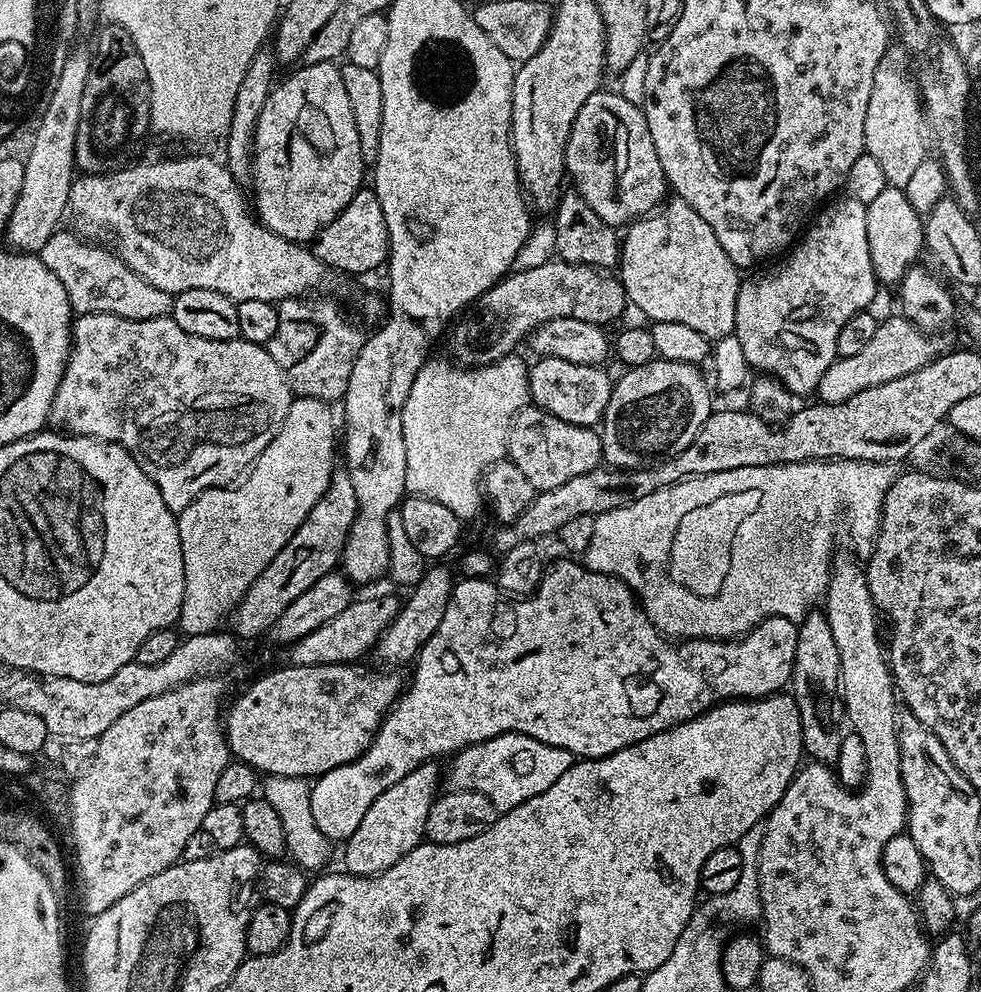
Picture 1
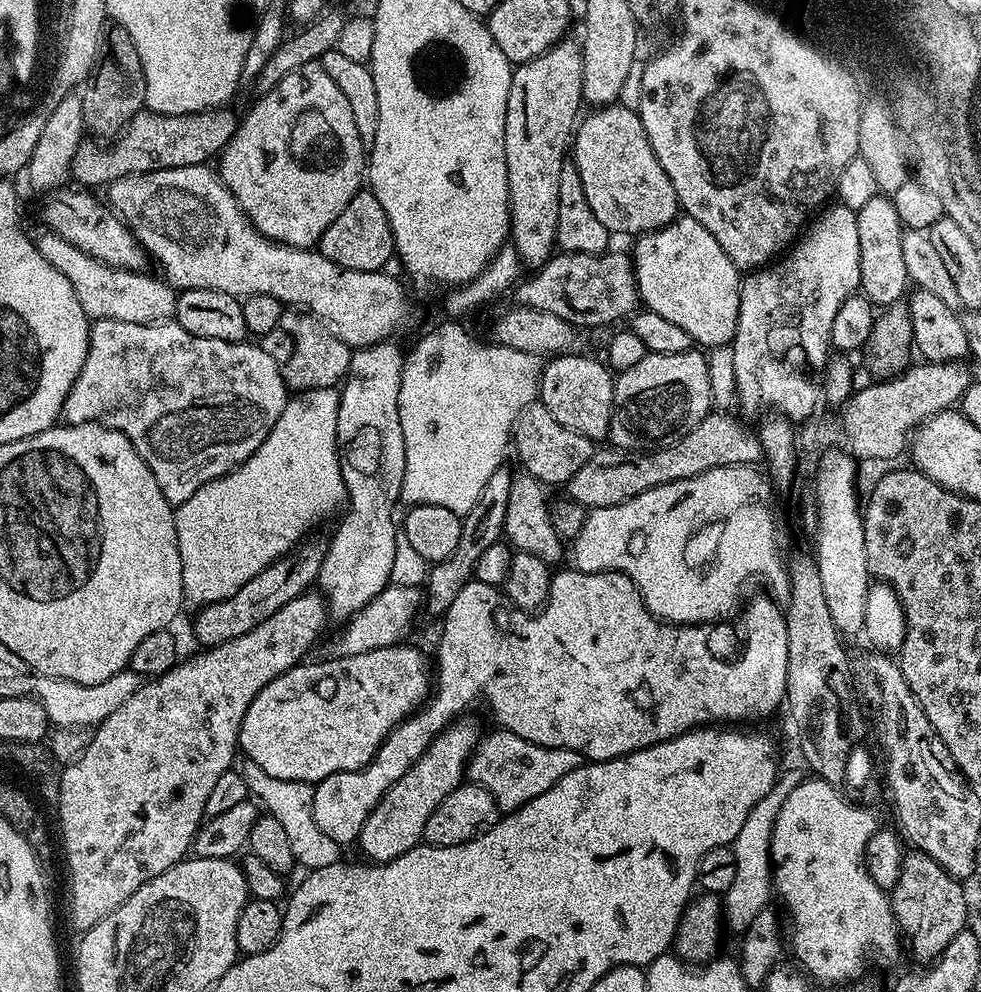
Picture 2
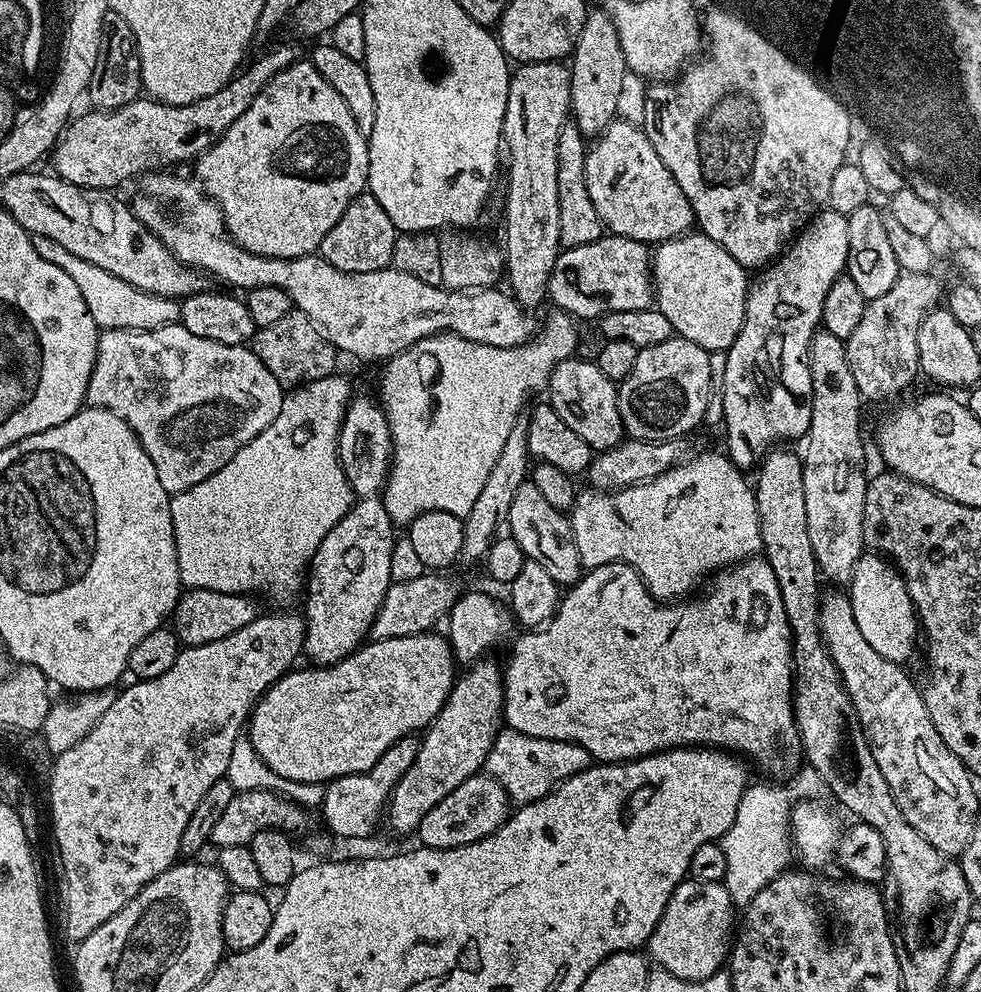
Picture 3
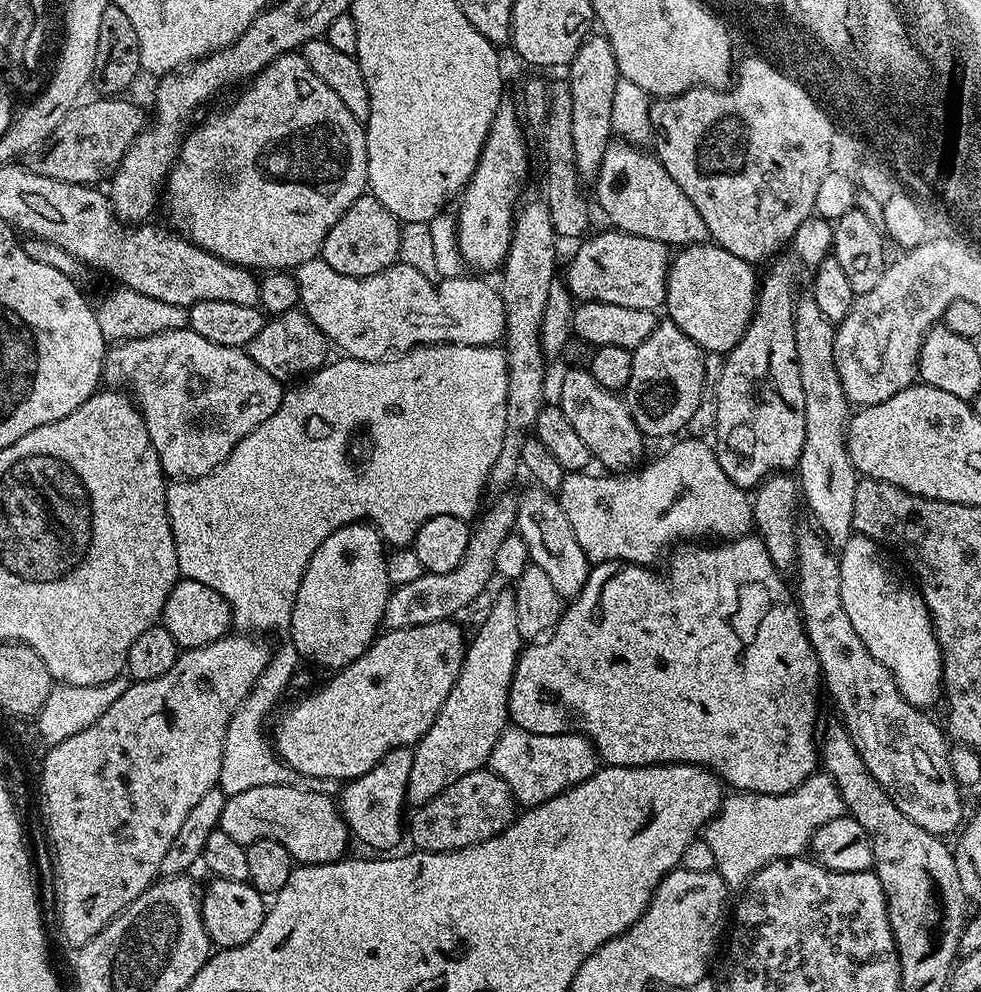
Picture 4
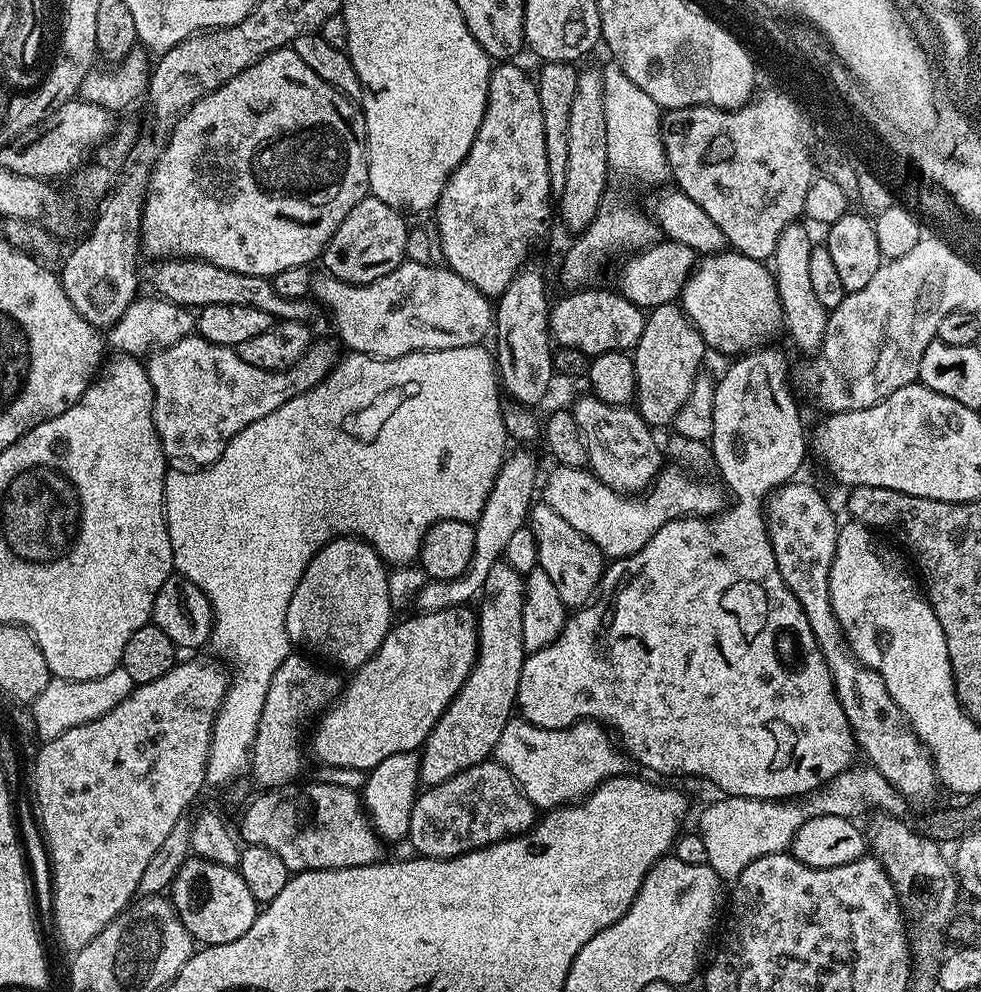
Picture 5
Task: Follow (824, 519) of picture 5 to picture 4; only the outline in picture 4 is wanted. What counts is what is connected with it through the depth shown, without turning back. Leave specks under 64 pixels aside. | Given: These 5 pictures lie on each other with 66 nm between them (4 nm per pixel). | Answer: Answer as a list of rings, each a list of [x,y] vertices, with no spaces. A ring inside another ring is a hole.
[[[801,531],[796,537],[798,571],[795,573],[797,576],[794,588],[798,593],[798,607],[804,621],[804,632],[812,644],[812,649],[816,651],[826,692],[832,695],[833,702],[840,707],[840,712],[844,715],[842,722],[852,736],[860,757],[866,762],[870,774],[874,774],[876,781],[888,792],[894,806],[898,806],[898,810],[902,810],[902,814],[906,814],[910,822],[918,822],[922,830],[948,838],[952,831],[955,833],[961,827],[965,819],[964,804],[960,801],[962,788],[956,783],[956,775],[952,772],[949,737],[941,725],[940,729],[928,717],[929,713],[925,709],[915,708],[906,700],[898,690],[892,672],[886,670],[886,666],[882,666],[882,662],[878,662],[878,658],[874,658],[870,650],[866,650],[862,638],[858,638],[858,630],[854,630],[849,615],[842,608],[842,578],[837,553],[823,535],[812,532]]]

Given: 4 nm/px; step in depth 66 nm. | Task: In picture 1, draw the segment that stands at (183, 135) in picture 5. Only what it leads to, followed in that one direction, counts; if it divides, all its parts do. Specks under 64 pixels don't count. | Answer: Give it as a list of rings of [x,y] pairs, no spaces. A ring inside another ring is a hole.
[[[335,63],[304,64],[273,87],[266,98],[266,106],[262,106],[262,114],[258,114],[252,143],[250,191],[256,195],[255,215],[265,228],[287,240],[315,240],[325,226],[346,210],[346,202],[360,191],[365,183],[364,171],[366,165],[358,142],[358,126],[354,126],[354,110],[350,110],[346,85],[342,83],[342,74]]]

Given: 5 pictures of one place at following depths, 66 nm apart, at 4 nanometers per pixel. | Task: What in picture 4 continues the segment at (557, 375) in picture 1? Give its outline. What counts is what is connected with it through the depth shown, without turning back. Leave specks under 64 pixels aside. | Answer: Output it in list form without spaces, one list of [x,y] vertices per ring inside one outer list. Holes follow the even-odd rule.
[[[580,368],[565,374],[564,381],[560,384],[558,406],[562,414],[570,418],[570,426],[574,426],[574,431],[581,436],[582,442],[586,442],[593,461],[601,460],[608,467],[605,469],[609,473],[627,473],[641,463],[640,455],[644,452],[646,437],[638,430],[623,399],[615,392],[607,392],[602,385],[594,382],[591,372]]]

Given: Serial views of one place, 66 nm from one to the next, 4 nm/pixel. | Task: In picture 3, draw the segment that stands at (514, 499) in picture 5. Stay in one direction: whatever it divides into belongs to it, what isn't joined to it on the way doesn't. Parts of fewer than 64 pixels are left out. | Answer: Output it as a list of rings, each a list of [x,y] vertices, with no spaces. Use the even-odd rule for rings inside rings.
[[[425,574],[406,582],[393,582],[386,590],[386,598],[372,623],[371,639],[406,638],[410,634],[435,629],[436,623],[447,617],[461,595],[462,588],[448,574]]]

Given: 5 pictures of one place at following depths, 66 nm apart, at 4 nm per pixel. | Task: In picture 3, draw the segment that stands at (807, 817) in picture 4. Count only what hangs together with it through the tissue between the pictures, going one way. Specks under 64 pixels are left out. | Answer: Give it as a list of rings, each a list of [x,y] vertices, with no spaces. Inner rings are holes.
[[[810,766],[803,767],[798,771],[793,773],[794,778],[789,782],[789,784],[756,784],[753,783],[749,785],[747,791],[744,792],[742,796],[742,800],[739,802],[738,813],[735,814],[735,822],[734,825],[730,826],[730,830],[721,837],[720,843],[723,846],[723,854],[726,855],[726,878],[723,883],[727,885],[729,888],[729,892],[731,894],[731,900],[735,907],[745,908],[748,904],[753,900],[754,895],[758,894],[759,890],[762,890],[762,887],[768,885],[770,881],[773,880],[774,877],[780,875],[785,869],[789,867],[789,860],[792,860],[792,843],[791,843],[791,815],[792,808],[794,804],[802,799],[815,799],[821,797],[822,794],[825,795],[827,793],[827,785],[821,780],[820,775],[817,771],[813,770]]]

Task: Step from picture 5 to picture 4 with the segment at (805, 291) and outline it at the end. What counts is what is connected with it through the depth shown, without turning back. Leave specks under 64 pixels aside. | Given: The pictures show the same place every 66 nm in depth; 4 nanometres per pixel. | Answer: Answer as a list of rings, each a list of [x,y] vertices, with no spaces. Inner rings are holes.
[[[811,298],[801,299],[796,305],[796,357],[802,374],[802,390],[806,394],[806,442],[798,465],[798,483],[803,503],[808,503],[812,516],[816,519],[815,527],[819,529],[829,545],[842,546],[854,535],[852,519],[854,518],[854,498],[858,473],[848,453],[848,422],[850,419],[850,401],[842,386],[842,378],[836,369],[836,328],[818,310],[818,302]]]

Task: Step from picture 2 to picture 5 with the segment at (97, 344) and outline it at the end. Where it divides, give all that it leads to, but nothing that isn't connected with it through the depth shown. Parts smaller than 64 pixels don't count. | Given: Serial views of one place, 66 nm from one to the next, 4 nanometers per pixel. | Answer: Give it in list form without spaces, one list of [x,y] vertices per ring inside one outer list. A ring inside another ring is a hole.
[[[199,334],[191,335],[174,341],[169,348],[164,348],[161,352],[153,351],[152,361],[147,361],[146,364],[154,396],[152,417],[160,445],[163,446],[165,457],[169,461],[185,460],[188,463],[185,465],[188,466],[213,464],[220,459],[234,434],[250,426],[250,422],[266,418],[266,414],[278,410],[278,406],[282,406],[292,396],[309,392],[311,388],[318,386],[332,373],[338,363],[337,345],[317,339],[308,347],[306,354],[302,354],[302,358],[294,362],[292,368],[271,372],[258,366],[250,366],[250,362],[242,362],[242,358],[238,358],[236,351],[231,348],[212,344],[209,340],[203,340]]]

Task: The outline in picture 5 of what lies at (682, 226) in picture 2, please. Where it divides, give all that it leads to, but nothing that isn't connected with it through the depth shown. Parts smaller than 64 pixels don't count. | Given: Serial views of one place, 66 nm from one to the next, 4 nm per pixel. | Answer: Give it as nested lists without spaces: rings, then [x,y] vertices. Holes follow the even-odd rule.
[[[725,250],[705,255],[697,263],[686,286],[680,291],[679,303],[688,316],[688,321],[700,331],[700,336],[709,349],[725,352],[728,358],[735,358],[767,345],[776,335],[781,335],[784,311],[778,298],[776,278],[765,261],[746,258],[741,252]]]

